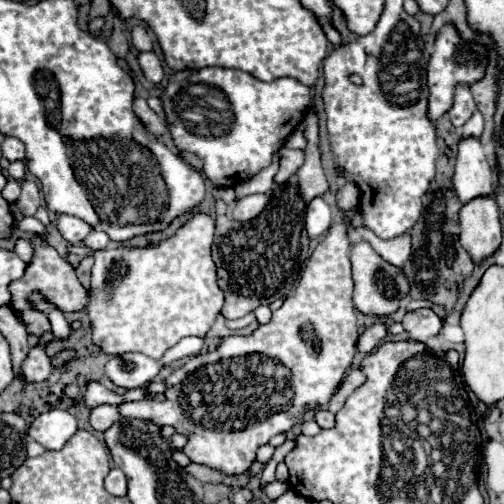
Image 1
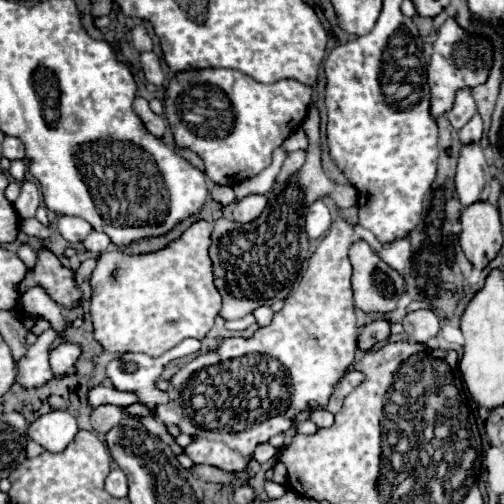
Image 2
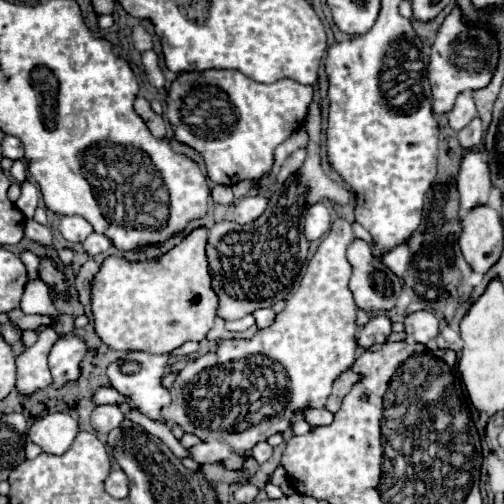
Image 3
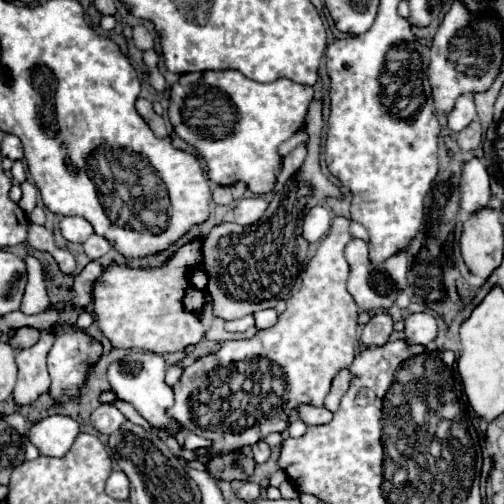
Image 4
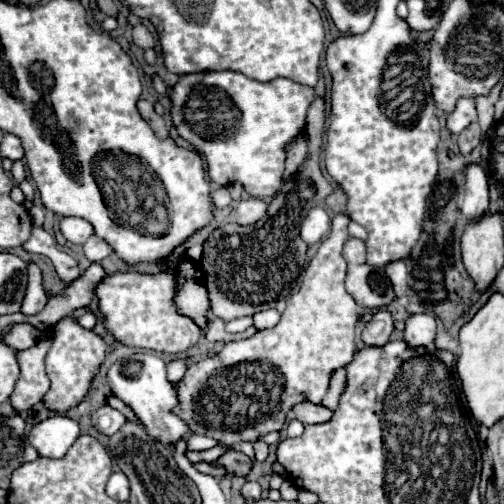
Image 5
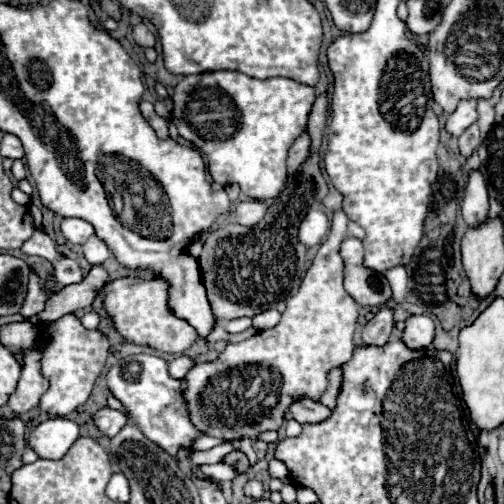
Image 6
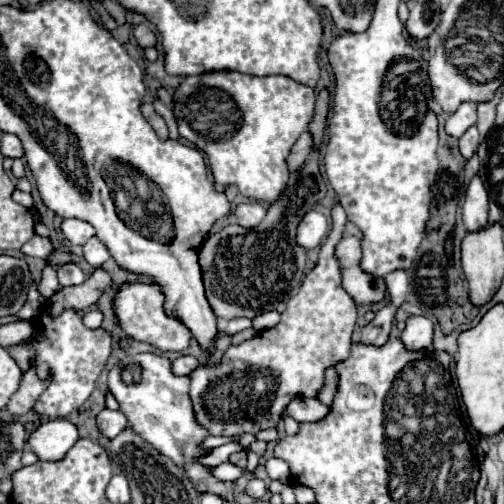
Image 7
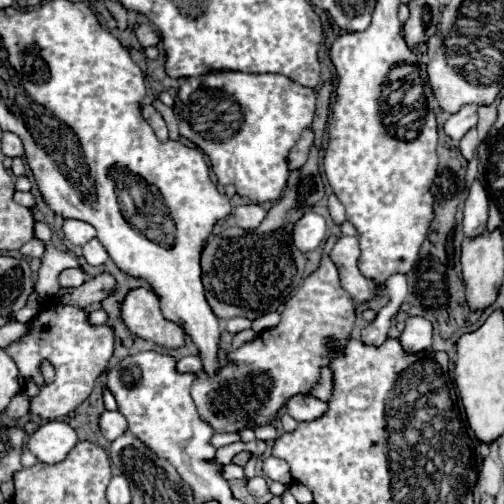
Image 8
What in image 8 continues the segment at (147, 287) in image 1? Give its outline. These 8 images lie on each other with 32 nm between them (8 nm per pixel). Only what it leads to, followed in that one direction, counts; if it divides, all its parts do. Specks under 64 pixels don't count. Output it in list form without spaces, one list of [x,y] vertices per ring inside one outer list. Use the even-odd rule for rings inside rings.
[[[152,288],[130,290],[120,304],[120,316],[126,328],[142,340],[150,340],[170,350],[186,344],[188,334],[176,322],[164,318],[160,310],[160,296]]]

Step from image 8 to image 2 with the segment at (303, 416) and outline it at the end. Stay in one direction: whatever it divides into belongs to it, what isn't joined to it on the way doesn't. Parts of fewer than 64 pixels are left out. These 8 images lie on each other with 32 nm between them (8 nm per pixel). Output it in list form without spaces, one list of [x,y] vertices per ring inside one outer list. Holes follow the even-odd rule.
[[[316,410],[316,412],[312,412],[310,420],[316,422],[320,428],[328,428],[334,424],[334,414],[330,414],[328,410]]]

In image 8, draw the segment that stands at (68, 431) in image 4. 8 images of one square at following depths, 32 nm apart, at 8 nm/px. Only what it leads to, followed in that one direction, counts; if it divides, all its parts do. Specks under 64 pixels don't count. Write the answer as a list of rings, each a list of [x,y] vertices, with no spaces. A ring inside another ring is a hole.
[[[48,422],[40,426],[28,440],[28,450],[46,464],[56,464],[66,458],[70,448],[78,442],[76,430],[68,422]]]

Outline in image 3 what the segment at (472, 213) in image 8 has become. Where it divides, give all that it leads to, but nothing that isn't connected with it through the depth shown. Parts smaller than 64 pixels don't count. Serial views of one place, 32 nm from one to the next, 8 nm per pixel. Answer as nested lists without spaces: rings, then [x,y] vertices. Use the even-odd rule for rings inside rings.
[[[468,148],[464,152],[456,182],[460,192],[460,206],[464,210],[488,202],[490,186],[492,186],[490,168],[484,160],[484,154],[478,148]]]

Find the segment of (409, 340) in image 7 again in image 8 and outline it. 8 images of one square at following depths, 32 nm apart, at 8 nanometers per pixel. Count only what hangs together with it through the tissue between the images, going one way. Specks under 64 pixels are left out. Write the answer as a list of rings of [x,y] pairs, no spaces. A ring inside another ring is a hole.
[[[410,316],[406,320],[406,328],[400,336],[402,348],[406,352],[420,352],[432,346],[432,322],[422,316]]]

